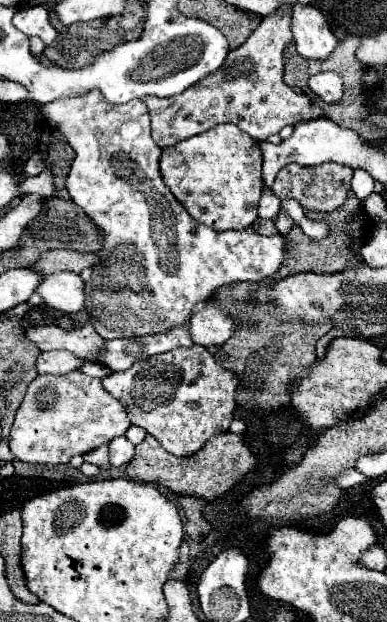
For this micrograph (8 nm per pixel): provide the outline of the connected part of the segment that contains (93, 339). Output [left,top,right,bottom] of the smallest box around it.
[25,322,105,360]

